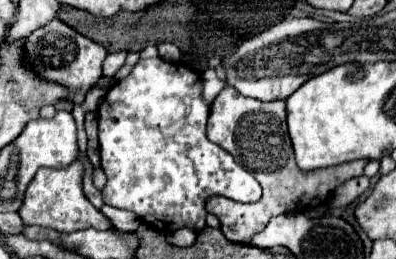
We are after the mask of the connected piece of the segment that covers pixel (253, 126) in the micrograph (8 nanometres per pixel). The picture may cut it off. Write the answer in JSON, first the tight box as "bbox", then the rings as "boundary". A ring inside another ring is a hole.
{"bbox":[206,85,366,243],"boundary":[[[228,85],[216,95],[210,107],[206,135],[212,143],[228,151],[234,161],[242,165],[248,173],[252,173],[262,185],[262,197],[256,203],[240,205],[226,197],[210,197],[206,201],[208,213],[220,219],[222,233],[228,237],[228,241],[234,243],[248,241],[252,235],[260,233],[276,215],[290,211],[310,211],[314,207],[324,205],[336,187],[340,187],[348,179],[360,177],[366,165],[366,161],[350,161],[328,169],[300,171],[294,161],[294,149],[286,129],[286,101],[264,103],[248,99]]]}

